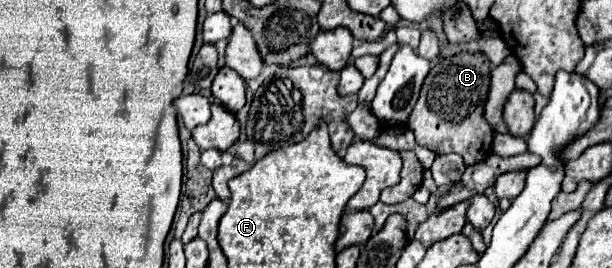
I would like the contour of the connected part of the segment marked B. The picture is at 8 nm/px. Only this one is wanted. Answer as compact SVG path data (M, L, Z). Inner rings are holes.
M457 53L433 63L407 125L419 145L431 149L435 155L457 153L465 165L475 165L491 155L495 135L491 125L483 119L483 103L487 101L491 81L491 61L487 55L483 59L475 53ZM483 59L487 59L487 63L483 63Z

